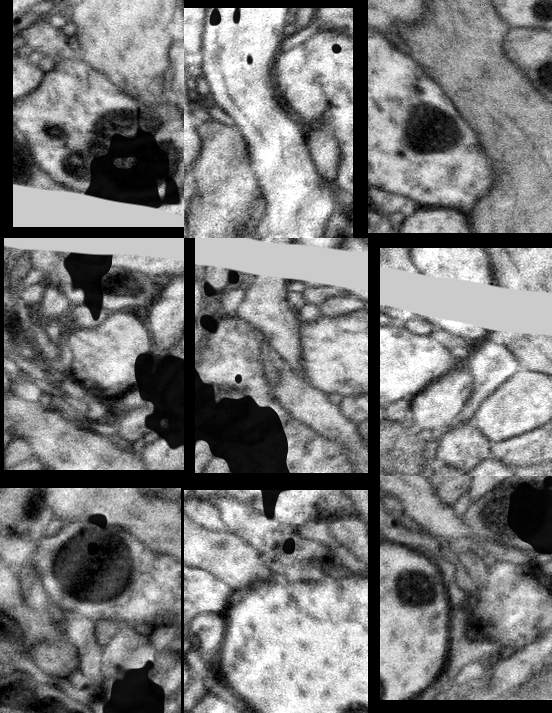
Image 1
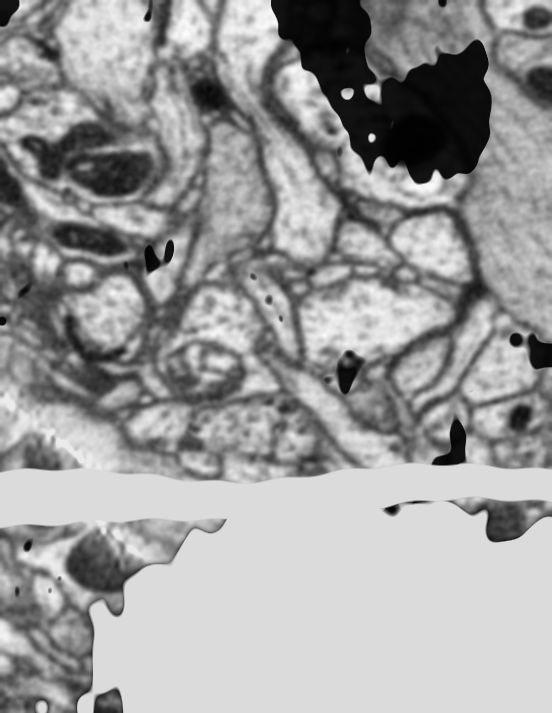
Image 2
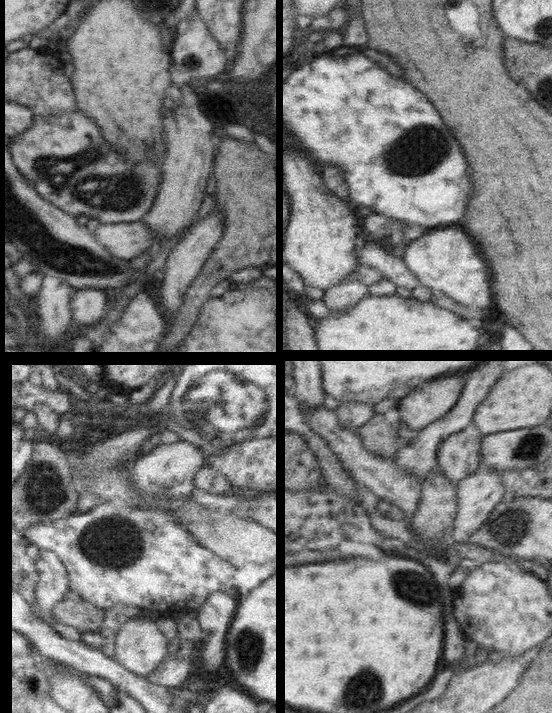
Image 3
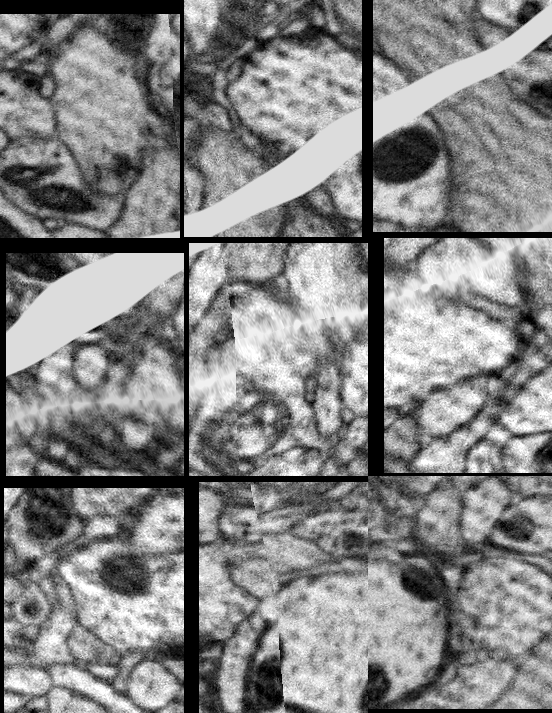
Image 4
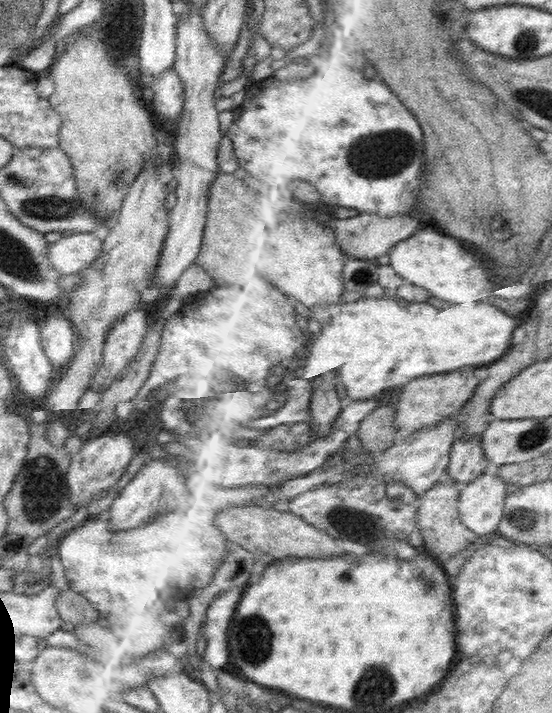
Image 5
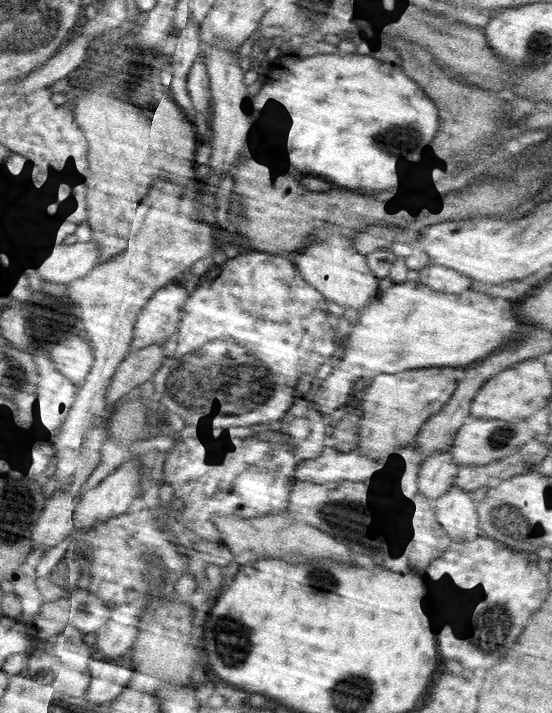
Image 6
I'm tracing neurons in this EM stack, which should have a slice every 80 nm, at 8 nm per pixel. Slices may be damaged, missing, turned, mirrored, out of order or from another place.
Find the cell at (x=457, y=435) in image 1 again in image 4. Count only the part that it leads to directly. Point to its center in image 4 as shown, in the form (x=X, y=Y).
(x=484, y=468)

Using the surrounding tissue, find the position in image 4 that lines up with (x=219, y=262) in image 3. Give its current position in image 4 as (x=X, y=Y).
(x=223, y=305)

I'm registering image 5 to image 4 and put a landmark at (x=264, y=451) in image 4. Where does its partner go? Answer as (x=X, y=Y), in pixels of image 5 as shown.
(x=255, y=418)

